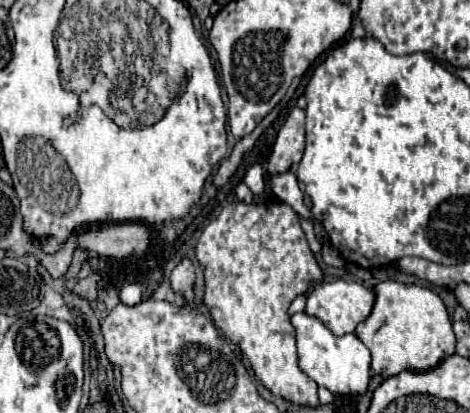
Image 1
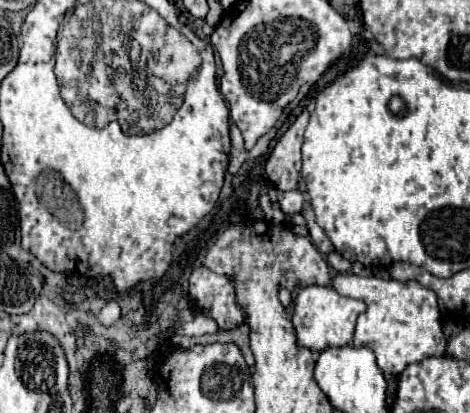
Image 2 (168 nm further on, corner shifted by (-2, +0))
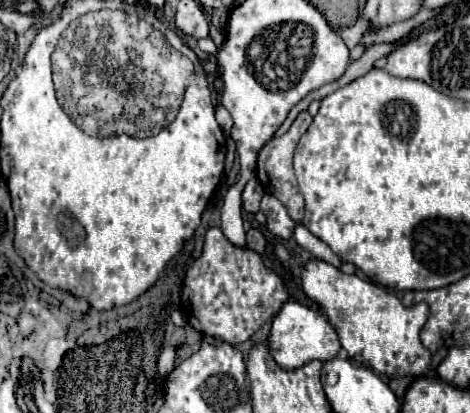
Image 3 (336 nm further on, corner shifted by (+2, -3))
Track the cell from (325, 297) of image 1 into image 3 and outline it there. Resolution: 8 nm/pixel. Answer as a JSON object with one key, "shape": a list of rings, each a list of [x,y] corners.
{"shape":[[[288,301],[288,303],[284,303],[280,313],[272,321],[270,335],[268,335],[268,349],[270,349],[270,357],[282,369],[290,371],[290,369],[298,369],[298,367],[314,361],[314,359],[318,359],[318,361],[334,359],[336,353],[340,351],[340,339],[336,335],[336,329],[332,327],[332,323],[326,319],[326,315],[322,311],[314,311],[296,301]]]}

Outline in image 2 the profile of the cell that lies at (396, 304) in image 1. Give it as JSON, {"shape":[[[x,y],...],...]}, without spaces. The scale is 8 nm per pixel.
{"shape":[[[338,274],[332,280],[332,286],[342,296],[360,298],[368,304],[366,312],[358,318],[354,340],[360,346],[370,346],[374,350],[374,354],[378,358],[378,368],[382,372],[400,374],[412,362],[420,362],[420,360],[430,358],[430,356],[442,356],[446,352],[446,338],[444,338],[444,332],[442,332],[442,324],[440,324],[440,308],[438,308],[436,294],[430,288],[420,286],[416,280],[398,282],[398,280],[382,280],[382,278],[376,278],[376,276],[362,278],[362,276],[356,276],[356,274]]]}

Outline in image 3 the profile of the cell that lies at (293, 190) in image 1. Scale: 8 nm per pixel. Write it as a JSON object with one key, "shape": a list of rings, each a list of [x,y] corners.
{"shape":[[[268,197],[266,205],[264,205],[264,215],[266,215],[266,227],[270,229],[270,233],[274,233],[276,237],[288,241],[294,233],[294,221],[290,219],[286,207],[276,199],[276,197]]]}

